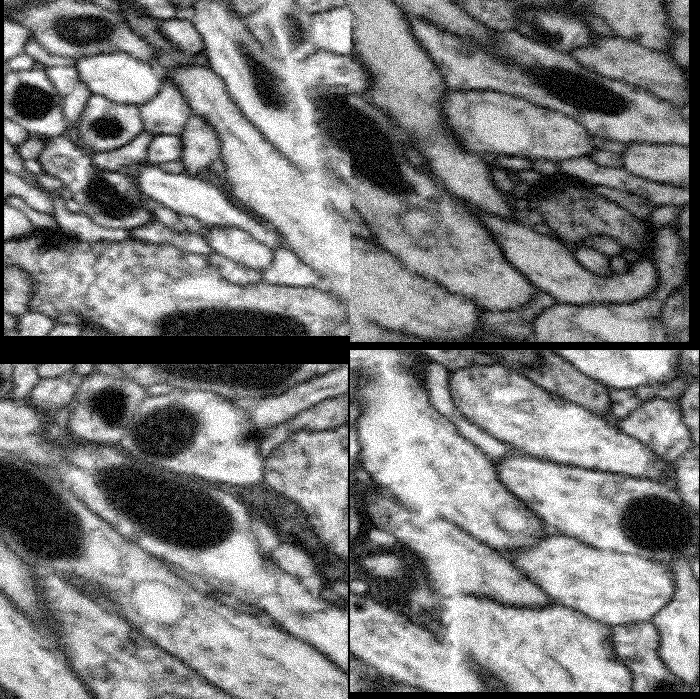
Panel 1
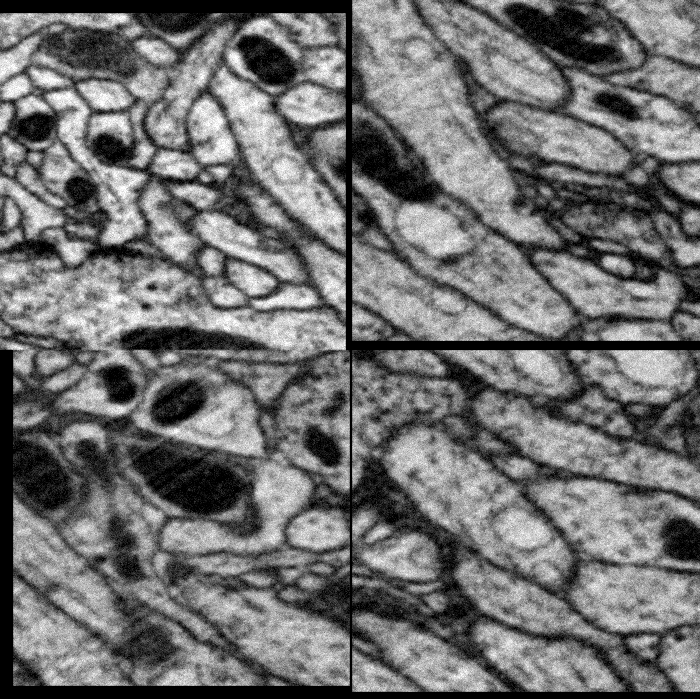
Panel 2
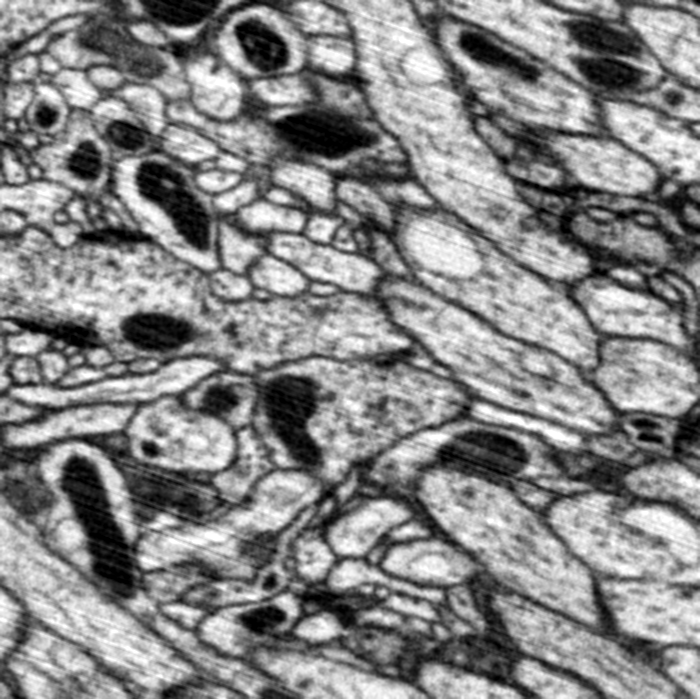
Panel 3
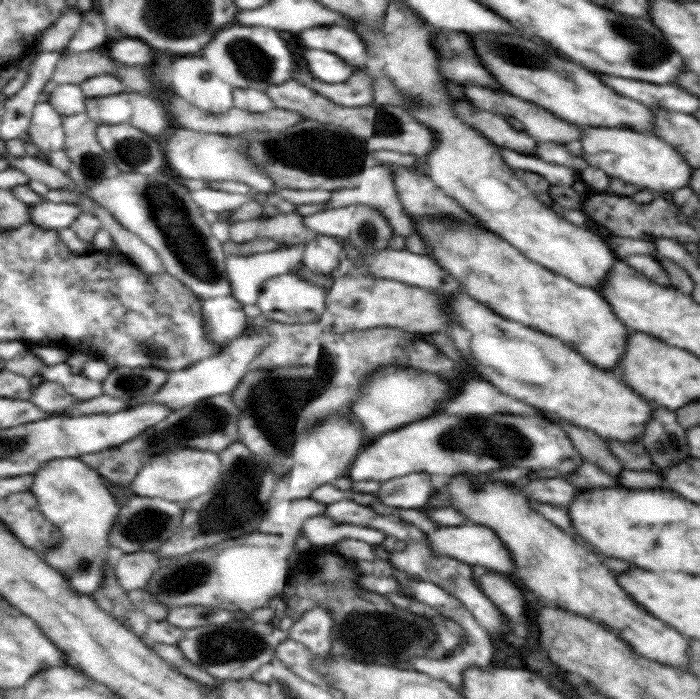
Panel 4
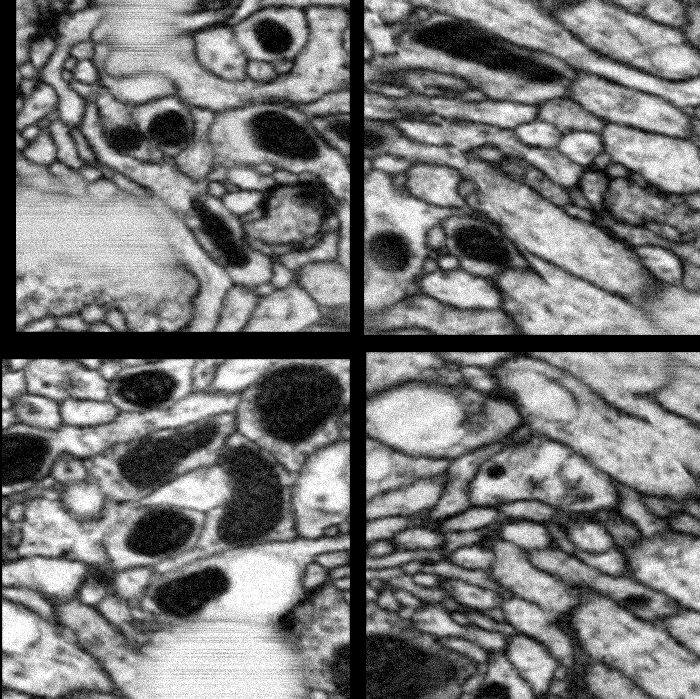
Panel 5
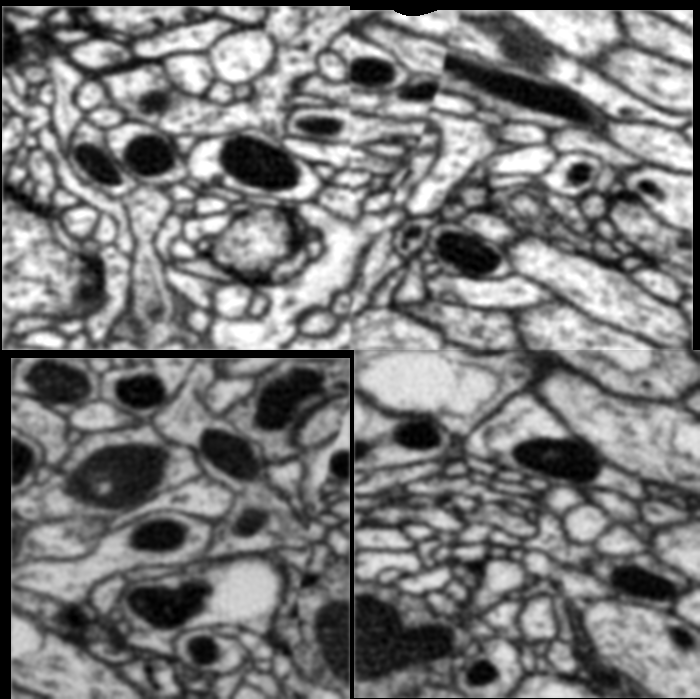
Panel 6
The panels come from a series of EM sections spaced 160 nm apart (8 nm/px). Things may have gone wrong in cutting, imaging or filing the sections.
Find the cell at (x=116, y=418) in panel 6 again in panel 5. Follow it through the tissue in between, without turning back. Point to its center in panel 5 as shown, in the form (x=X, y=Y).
(x=76, y=413)

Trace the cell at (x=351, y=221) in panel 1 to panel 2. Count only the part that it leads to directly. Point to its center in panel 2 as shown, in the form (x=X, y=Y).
(x=283, y=171)

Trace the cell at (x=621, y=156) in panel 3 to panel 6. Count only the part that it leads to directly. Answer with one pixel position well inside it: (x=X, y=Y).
(x=688, y=202)

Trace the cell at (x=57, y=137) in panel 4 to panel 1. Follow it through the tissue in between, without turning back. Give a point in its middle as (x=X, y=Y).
(x=29, y=97)

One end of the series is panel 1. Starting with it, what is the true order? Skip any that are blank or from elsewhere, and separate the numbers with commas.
1, 2, 3, 4, 5, 6

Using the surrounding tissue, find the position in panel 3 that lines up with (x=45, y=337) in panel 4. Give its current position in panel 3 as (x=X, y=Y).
(x=48, y=320)

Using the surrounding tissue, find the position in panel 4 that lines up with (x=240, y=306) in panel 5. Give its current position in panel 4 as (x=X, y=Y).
(x=213, y=327)

